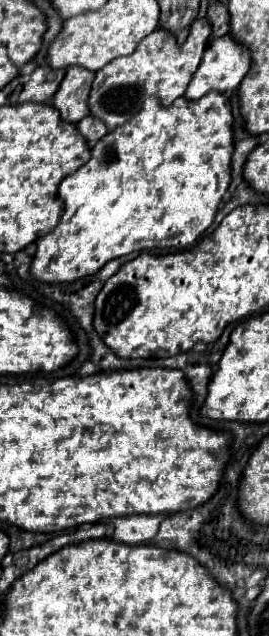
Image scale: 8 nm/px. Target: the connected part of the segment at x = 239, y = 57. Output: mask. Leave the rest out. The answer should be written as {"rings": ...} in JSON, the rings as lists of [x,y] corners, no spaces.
{"rings":[[[231,36],[213,40],[207,46],[203,60],[197,72],[193,74],[183,98],[199,100],[201,96],[213,90],[215,92],[235,90],[241,84],[243,76],[247,74],[249,64],[251,64],[249,50],[231,40]]]}

